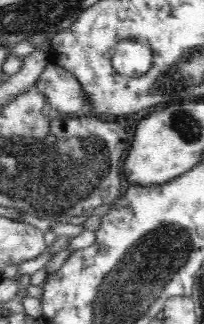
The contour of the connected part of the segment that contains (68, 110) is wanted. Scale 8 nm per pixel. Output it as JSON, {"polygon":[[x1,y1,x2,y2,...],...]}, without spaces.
{"polygon":[[53,62,43,70,35,88,46,97,50,114,90,114,88,99,82,85,72,73]]}

